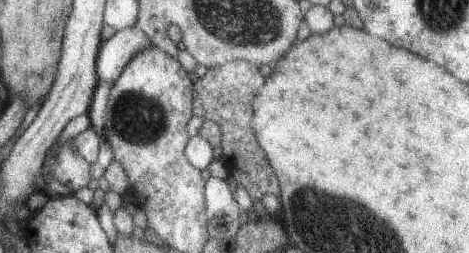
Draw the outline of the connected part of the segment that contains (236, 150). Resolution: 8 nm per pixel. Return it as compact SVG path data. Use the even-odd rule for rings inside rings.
M242 60L231 61L223 66L207 69L201 79L192 84L193 116L210 120L219 125L221 131L221 162L228 176L241 186L251 200L260 200L265 195L279 198L280 188L265 153L260 149L251 127L252 100L261 92L265 77L257 67Z

